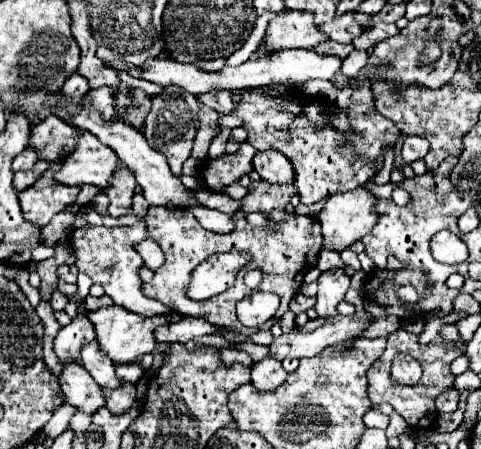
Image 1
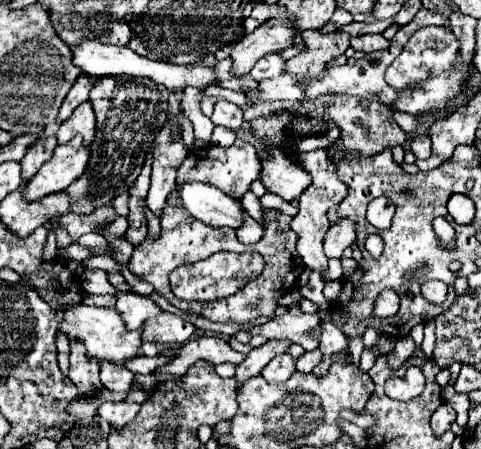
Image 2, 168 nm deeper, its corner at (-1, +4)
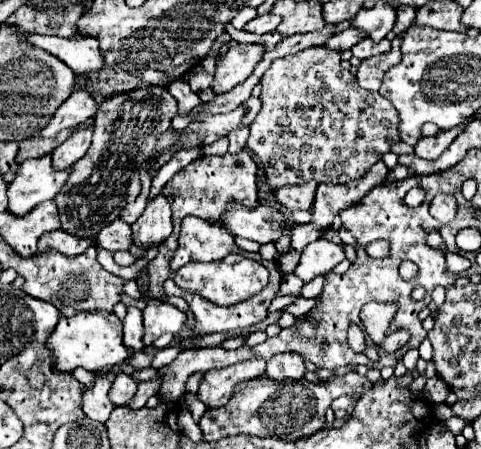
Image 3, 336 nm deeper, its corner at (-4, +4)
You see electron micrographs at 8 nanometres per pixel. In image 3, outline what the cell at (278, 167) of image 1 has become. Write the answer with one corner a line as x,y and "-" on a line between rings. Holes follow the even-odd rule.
309,181
303,185
287,185
287,187
279,187
275,189
275,201
283,207
287,207
289,211
295,209
309,209
311,201
315,197
315,189
317,183

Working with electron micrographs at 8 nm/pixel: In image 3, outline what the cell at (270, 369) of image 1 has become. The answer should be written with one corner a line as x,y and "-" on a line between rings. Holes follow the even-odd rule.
281,353
267,361
267,377
273,381
299,379
305,375
305,363
299,353

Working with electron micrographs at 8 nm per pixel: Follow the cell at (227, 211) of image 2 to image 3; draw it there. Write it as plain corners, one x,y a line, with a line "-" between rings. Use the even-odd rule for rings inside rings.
229,205
217,223
233,235
263,245
269,241
277,241
281,237
285,221
293,223
289,215
283,215
269,205
257,205
255,209
245,209
243,205

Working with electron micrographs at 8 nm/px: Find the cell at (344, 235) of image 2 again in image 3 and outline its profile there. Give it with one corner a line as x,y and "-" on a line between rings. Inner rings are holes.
319,239
303,249
295,275
301,277
303,281
311,281
315,275
327,275
343,259
345,259
345,253
337,243

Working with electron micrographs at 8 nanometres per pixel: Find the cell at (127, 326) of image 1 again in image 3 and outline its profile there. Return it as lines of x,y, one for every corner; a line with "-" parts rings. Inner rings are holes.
87,311
73,317
61,317
47,343
55,351
53,361
59,371
73,371
77,367
83,367
97,373
103,367
125,363
131,355
131,349
127,349
127,345
123,343
123,329
119,317
107,311

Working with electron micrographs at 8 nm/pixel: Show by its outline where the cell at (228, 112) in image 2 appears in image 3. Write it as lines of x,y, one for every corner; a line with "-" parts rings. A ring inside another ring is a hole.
249,127
233,129
233,131
227,135
227,139
229,139
229,151
231,151
231,153
237,153
239,149
243,149
247,137
249,137

